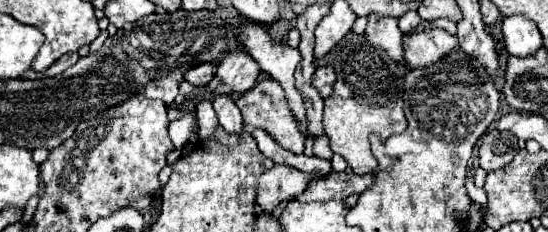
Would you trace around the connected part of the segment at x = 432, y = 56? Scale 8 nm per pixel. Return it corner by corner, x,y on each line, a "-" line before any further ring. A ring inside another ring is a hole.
425,25
421,31
403,35
403,65
409,69
435,63
457,47
457,39
445,29

